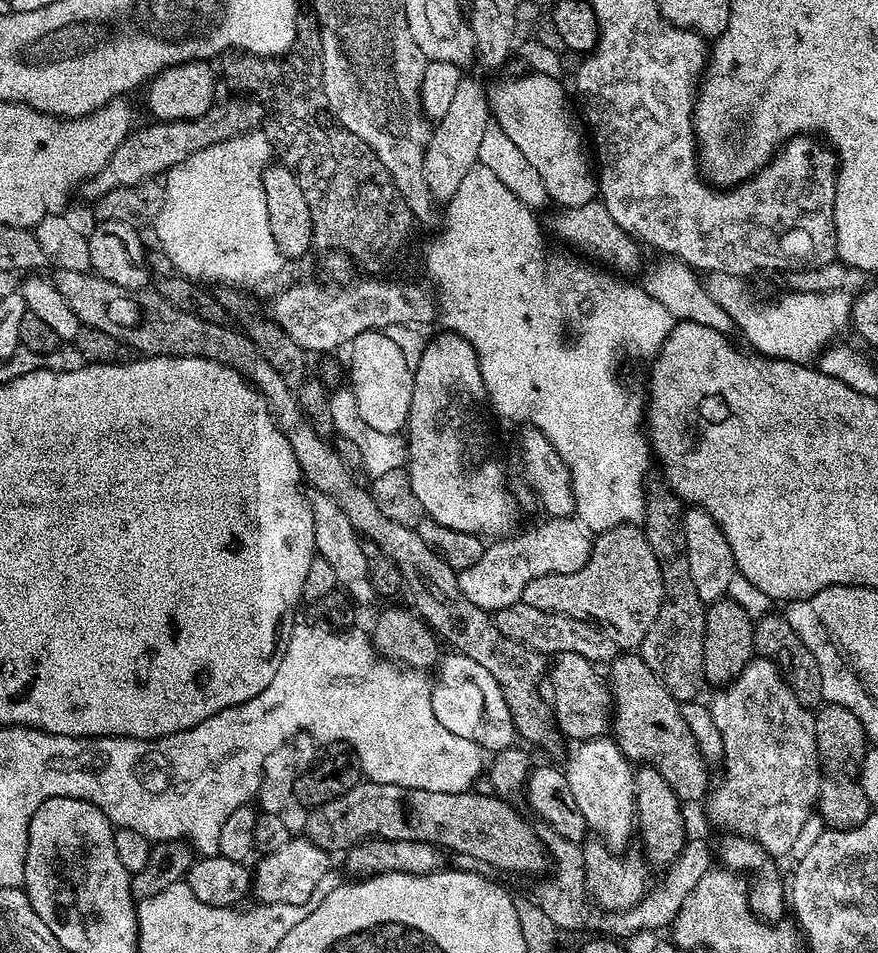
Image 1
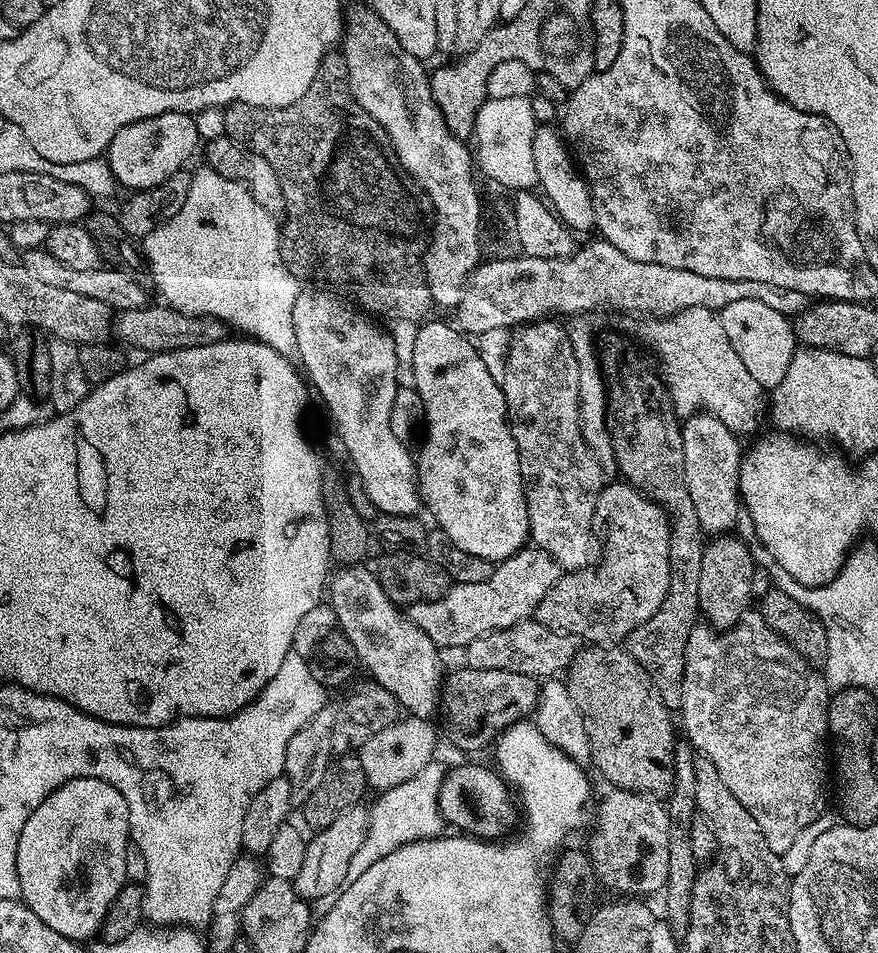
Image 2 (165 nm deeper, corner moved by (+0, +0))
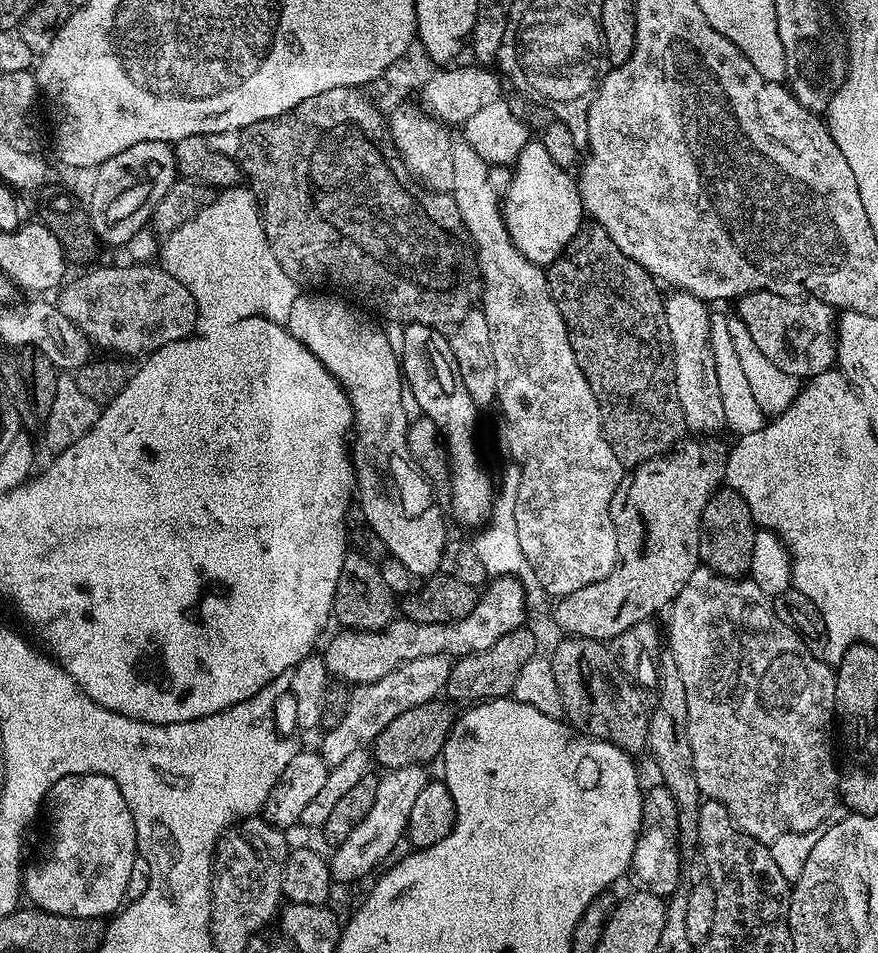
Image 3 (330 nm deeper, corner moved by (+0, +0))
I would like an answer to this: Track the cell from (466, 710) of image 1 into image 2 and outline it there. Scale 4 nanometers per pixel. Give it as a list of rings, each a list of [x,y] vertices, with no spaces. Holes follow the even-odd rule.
[[[364,566],[337,567],[326,585],[326,600],[336,616],[339,631],[354,646],[357,661],[362,668],[364,664],[372,675],[369,677],[394,694],[405,713],[416,718],[432,718],[435,712],[437,715],[442,700],[441,649],[389,600],[375,571],[367,572]]]

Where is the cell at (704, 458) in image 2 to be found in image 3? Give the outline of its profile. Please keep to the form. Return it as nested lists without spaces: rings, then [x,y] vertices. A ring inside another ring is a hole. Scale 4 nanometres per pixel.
[[[674,290],[670,294],[665,297],[664,313],[667,314],[667,329],[670,330],[675,393],[678,394],[678,402],[682,406],[685,429],[692,434],[719,433],[716,431],[720,427],[723,429],[726,421],[721,387],[718,386],[717,364],[709,342],[709,307],[705,301],[686,291]]]

